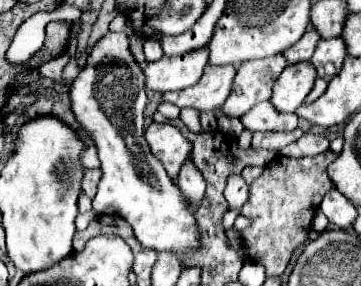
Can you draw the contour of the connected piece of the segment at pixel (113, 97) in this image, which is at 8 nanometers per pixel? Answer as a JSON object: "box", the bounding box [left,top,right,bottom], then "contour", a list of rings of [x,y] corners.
{"box":[61,32,199,252],"contour":[[[109,32],[89,52],[79,76],[71,82],[61,82],[71,100],[73,116],[79,130],[97,146],[103,178],[93,210],[103,214],[107,206],[115,206],[125,218],[137,240],[157,252],[187,252],[199,246],[193,212],[185,206],[181,190],[169,180],[157,158],[149,156],[149,146],[143,136],[143,112],[147,104],[145,74],[129,50],[125,34]]]}

